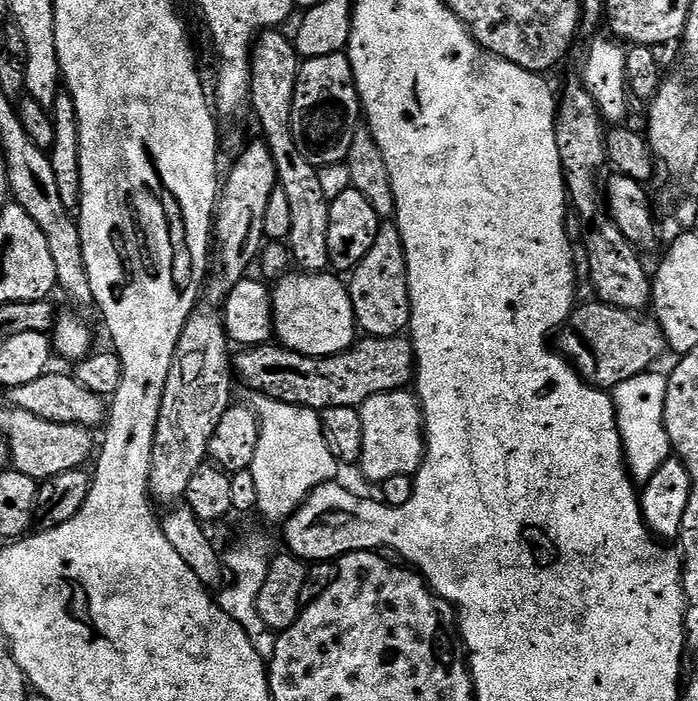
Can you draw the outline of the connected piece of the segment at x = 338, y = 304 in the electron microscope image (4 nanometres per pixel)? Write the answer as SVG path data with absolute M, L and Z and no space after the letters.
M296 270L275 281L276 288L274 284L271 289L272 326L283 347L307 356L336 356L356 343L358 325L347 283L339 275L328 275L327 271Z

